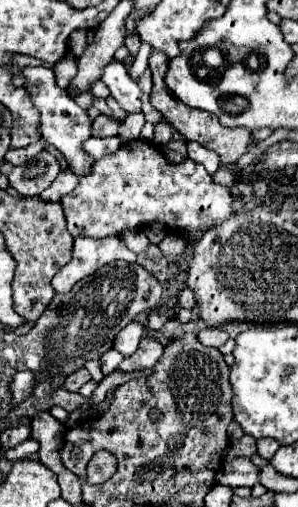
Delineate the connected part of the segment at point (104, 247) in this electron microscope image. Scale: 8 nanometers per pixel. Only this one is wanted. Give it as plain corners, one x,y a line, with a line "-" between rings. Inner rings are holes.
106,236
102,240
76,238
72,260
58,270
58,274
52,278
52,286
56,292
70,292
70,288
78,280
94,274
102,264
114,260
136,262
136,254
126,246
120,236

